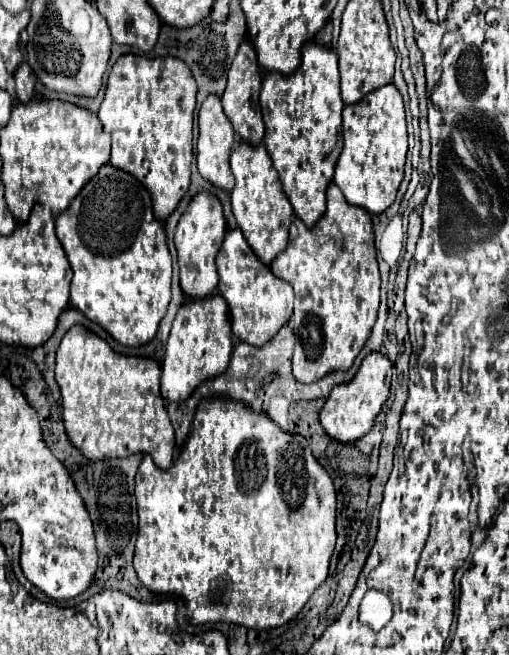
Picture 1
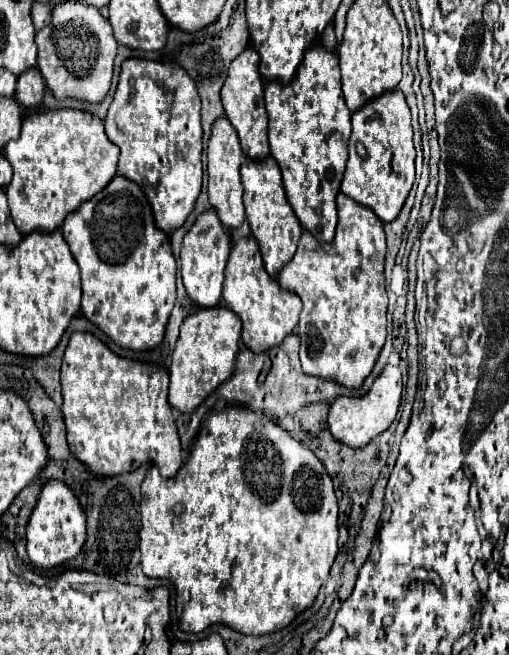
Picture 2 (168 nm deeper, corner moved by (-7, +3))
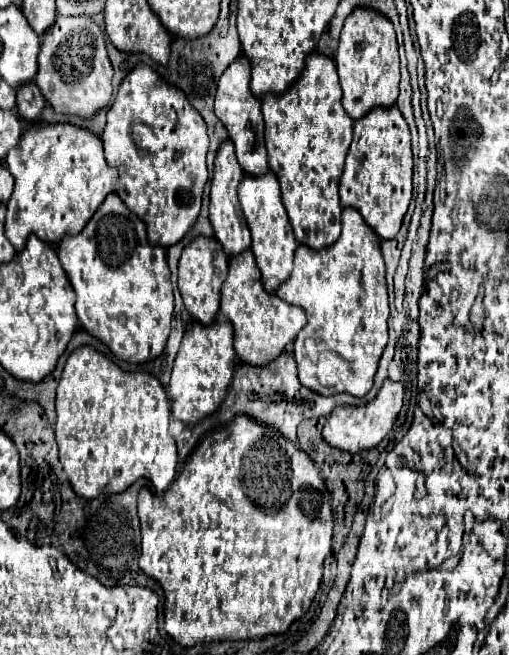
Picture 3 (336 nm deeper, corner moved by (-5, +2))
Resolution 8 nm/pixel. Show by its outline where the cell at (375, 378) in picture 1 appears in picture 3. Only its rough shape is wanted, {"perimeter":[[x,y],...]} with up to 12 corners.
{"perimeter":[[385,381],[363,407],[339,405],[323,439],[341,451],[373,449],[403,407],[401,383]]}

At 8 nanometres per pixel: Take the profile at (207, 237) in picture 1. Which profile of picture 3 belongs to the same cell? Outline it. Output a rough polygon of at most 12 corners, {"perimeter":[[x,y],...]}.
{"perimeter":[[197,237],[179,259],[191,317],[213,323],[229,257]]}

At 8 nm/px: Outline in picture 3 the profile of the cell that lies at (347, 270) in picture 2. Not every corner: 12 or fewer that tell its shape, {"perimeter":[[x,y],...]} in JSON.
{"perimeter":[[353,207],[299,245],[299,381],[365,397],[387,345],[379,237]]}

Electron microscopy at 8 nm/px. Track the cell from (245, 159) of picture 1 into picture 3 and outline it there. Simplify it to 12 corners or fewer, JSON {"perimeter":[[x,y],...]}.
{"perimeter":[[269,171],[245,177],[239,201],[263,287],[293,271],[295,235]]}

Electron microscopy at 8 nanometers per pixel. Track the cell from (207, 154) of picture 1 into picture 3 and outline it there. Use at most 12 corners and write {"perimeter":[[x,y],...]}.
{"perimeter":[[235,147],[215,157],[209,221],[233,257],[251,247],[237,187],[245,177]]}

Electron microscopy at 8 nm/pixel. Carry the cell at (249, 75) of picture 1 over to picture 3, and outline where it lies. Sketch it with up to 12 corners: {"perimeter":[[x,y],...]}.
{"perimeter":[[241,55],[223,71],[215,115],[243,171],[269,171],[261,101]]}

